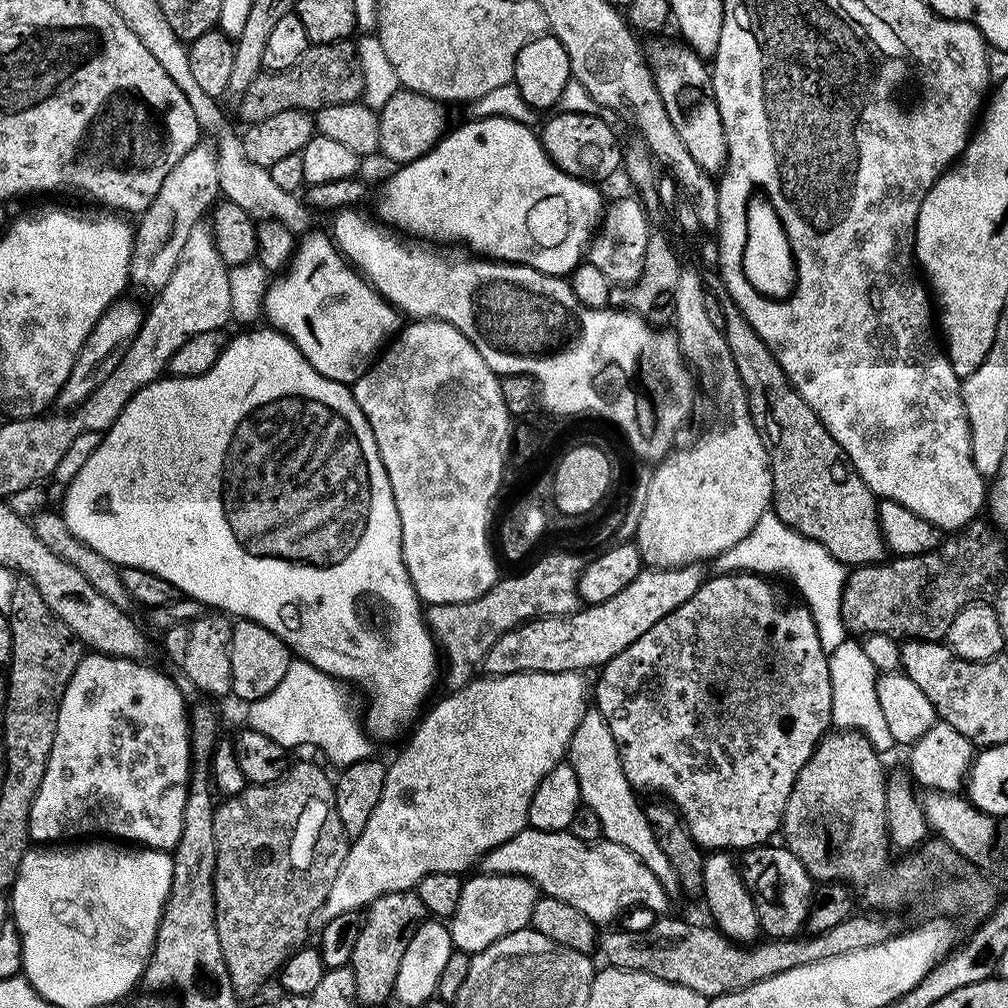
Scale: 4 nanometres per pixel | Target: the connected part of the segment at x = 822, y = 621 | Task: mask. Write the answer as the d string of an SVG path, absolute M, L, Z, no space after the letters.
M769 510L755 523L754 529L741 542L713 559L713 573L728 575L731 572L752 572L756 575L775 576L786 574L800 592L800 597L811 610L814 624L818 628L818 640L824 653L830 655L848 638L842 622L842 590L847 580L847 567L838 562L824 546L804 535L797 534L786 526L775 512Z

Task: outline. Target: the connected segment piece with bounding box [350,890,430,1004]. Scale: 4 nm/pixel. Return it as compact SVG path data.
M412 890L379 896L368 905L362 934L358 934L350 965L354 970L356 1000L359 1003L384 1004L388 999L393 999L398 970L402 967L406 946L410 946L410 938L414 938L418 926L422 926L429 916L422 898L418 898Z

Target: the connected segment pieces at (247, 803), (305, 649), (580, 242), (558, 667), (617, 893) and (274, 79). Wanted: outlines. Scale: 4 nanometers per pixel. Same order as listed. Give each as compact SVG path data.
M305 762L293 763L284 771L284 776L269 784L248 784L237 796L227 797L217 803L214 814L214 838L216 839L216 869L214 870L214 902L216 903L216 929L218 942L222 942L222 954L226 958L226 966L230 970L230 980L237 997L252 996L268 979L275 977L290 953L305 943L304 935L308 932L308 923L319 913L326 902L326 896L334 878L338 878L338 870L342 870L342 862L346 862L346 854L350 837L344 830L342 818L338 818L336 809L336 789L333 777L323 768Z
M271 326L263 327L241 331L244 333L234 337L233 340L231 337L225 343L222 354L214 362L214 366L210 366L210 370L206 370L206 374L198 374L190 378L181 376L161 378L152 384L147 384L142 390L138 390L138 394L134 394L134 398L130 398L130 402L126 402L122 414L118 414L116 421L111 424L107 432L101 435L99 446L94 450L94 454L90 454L90 458L85 459L86 463L83 464L82 470L78 470L78 474L74 474L74 478L66 486L65 492L68 493L64 496L62 515L66 526L70 526L74 538L82 538L82 542L86 542L86 546L90 546L90 550L98 550L98 554L102 554L102 558L106 558L111 564L120 568L150 570L154 574L158 574L158 578L166 578L166 582L175 586L177 593L186 595L191 600L202 602L209 609L219 610L232 618L258 622L262 626L266 626L266 630L278 634L278 638L282 638L282 642L286 642L288 649L299 659L310 662L310 666L335 676L341 682L347 682L349 685L357 684L358 687L365 688L369 692L368 716L366 712L367 731L377 741L392 740L404 727L407 729L421 715L422 709L425 707L424 699L431 694L432 687L438 684L438 645L428 630L425 609L410 582L410 574L406 570L406 562L402 558L402 522L398 518L398 506L394 506L394 490L390 490L390 478L386 474L386 466L382 466L382 458L378 454L378 442L374 442L374 430L370 430L370 422L366 422L366 414L362 414L358 402L352 397L351 387L318 374L314 370L314 366L310 366L308 359L281 332Z
M488 116L480 119L469 119L469 124L460 124L456 129L449 131L439 140L433 148L422 158L412 160L409 164L399 165L396 173L384 184L380 192L379 219L383 223L399 230L404 234L411 234L416 238L423 238L428 242L452 242L448 240L461 240L473 248L473 253L489 260L502 260L505 264L524 264L528 268L538 270L547 276L567 277L585 259L586 249L592 243L605 215L606 199L599 192L595 183L579 180L570 174L566 174L546 154L546 150L540 145L540 137L535 131L531 132L527 123L520 123L504 116Z
M687 564L681 568L644 568L622 590L607 602L581 607L569 616L541 616L510 629L486 654L482 668L489 676L519 672L578 672L584 668L599 669L610 658L622 654L630 642L661 621L678 606L689 601L704 581L703 567Z
M527 827L524 831L514 834L510 842L502 842L494 850L490 850L484 855L482 868L489 876L525 876L532 881L543 895L553 896L562 902L570 902L570 906L575 906L586 914L598 926L608 926L611 920L616 920L627 908L632 908L635 904L641 904L644 908L660 914L670 900L669 893L664 891L663 886L646 868L643 862L630 850L622 846L612 844L609 840L601 839L594 844L587 844L578 838L574 838L567 830L563 832L543 832L534 827Z
M351 39L325 44L313 44L294 66L277 72L261 71L254 82L238 98L240 116L245 125L262 122L262 118L274 118L282 110L306 110L313 114L326 106L342 102L354 102L364 95L362 62Z

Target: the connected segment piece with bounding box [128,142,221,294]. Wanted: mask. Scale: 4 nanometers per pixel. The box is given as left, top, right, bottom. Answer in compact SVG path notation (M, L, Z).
M201 142L190 149L166 174L158 194L154 194L154 202L144 212L139 213L132 237L132 253L128 278L131 287L141 288L144 292L158 294L170 282L170 274L174 274L174 266L178 266L178 258L186 247L186 238L194 230L196 224L205 219L204 211L211 209L221 195L220 179L218 178L218 158L216 144Z

